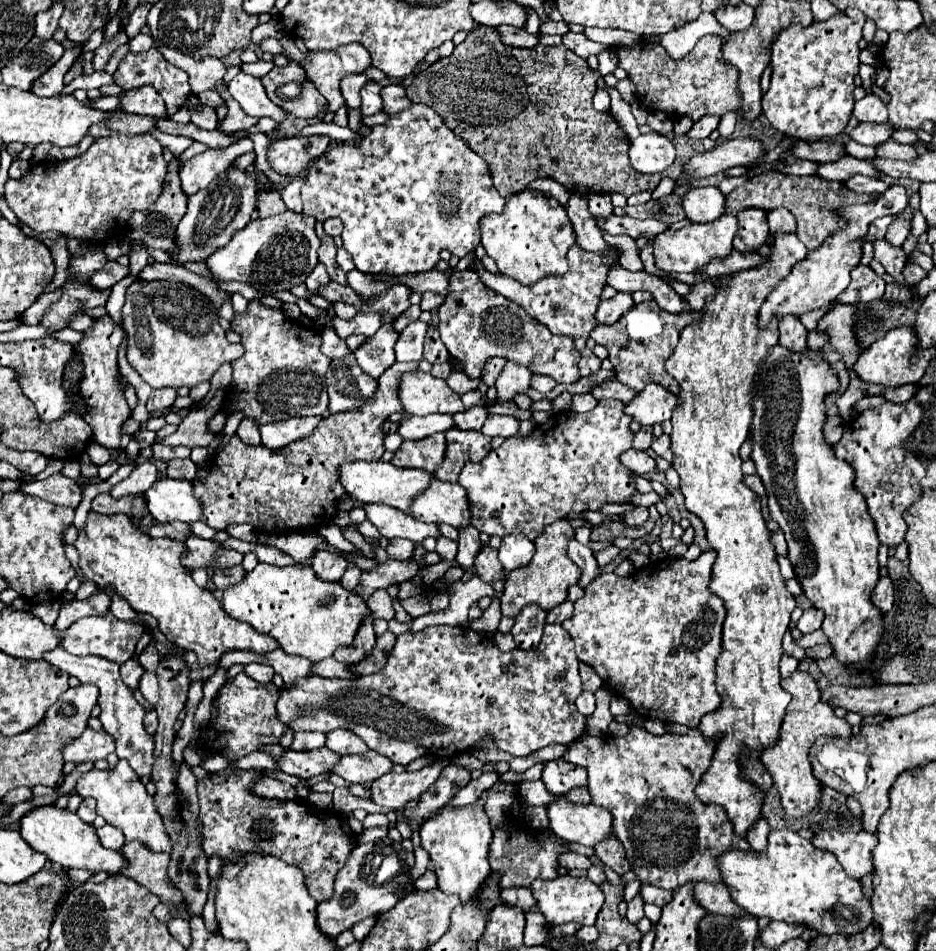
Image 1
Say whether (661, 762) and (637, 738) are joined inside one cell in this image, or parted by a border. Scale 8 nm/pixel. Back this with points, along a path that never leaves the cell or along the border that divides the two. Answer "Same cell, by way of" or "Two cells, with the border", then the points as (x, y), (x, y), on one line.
Same cell, by way of (657, 760)

